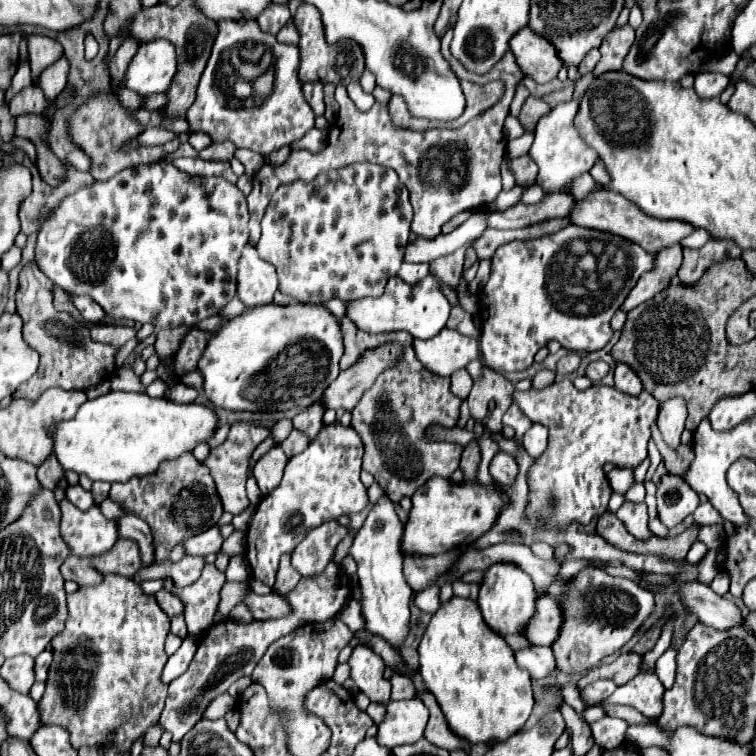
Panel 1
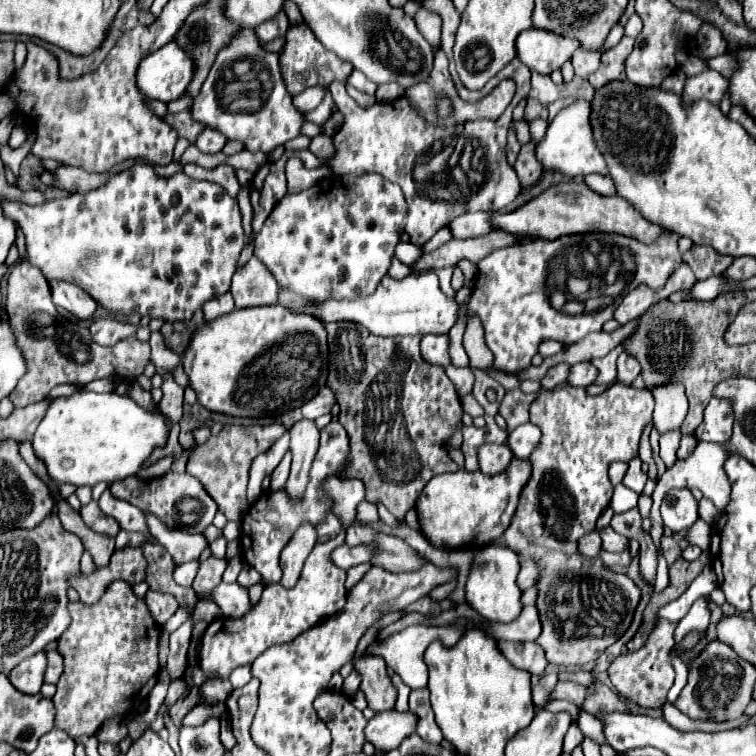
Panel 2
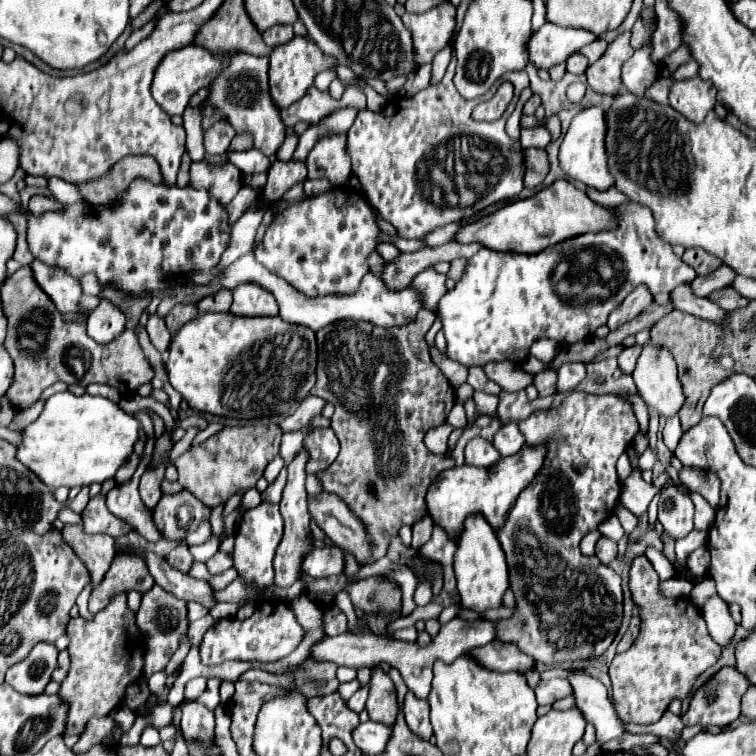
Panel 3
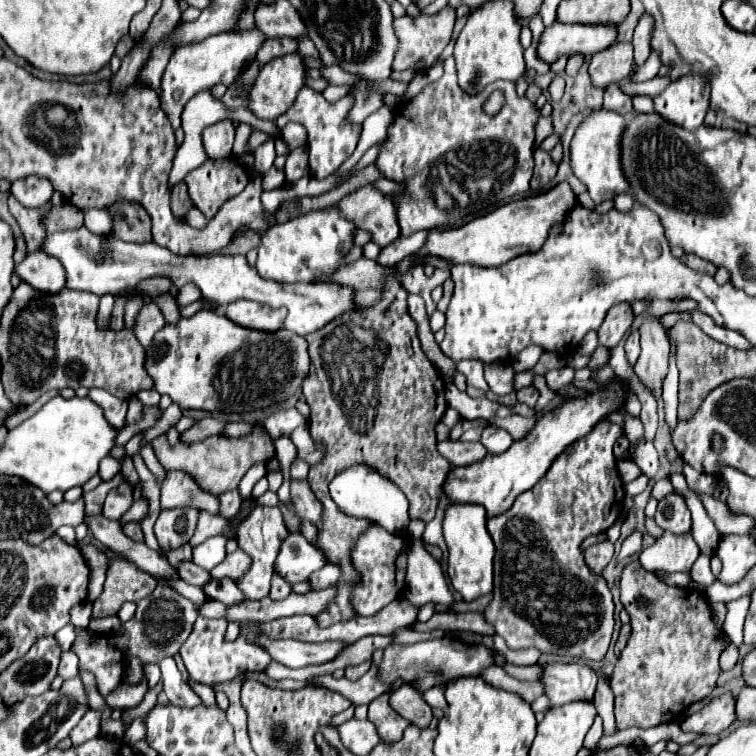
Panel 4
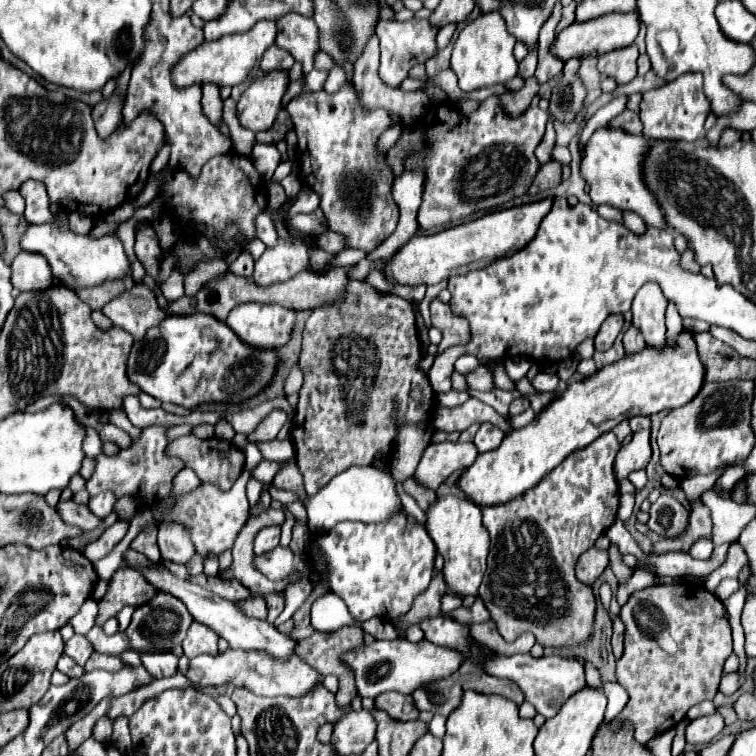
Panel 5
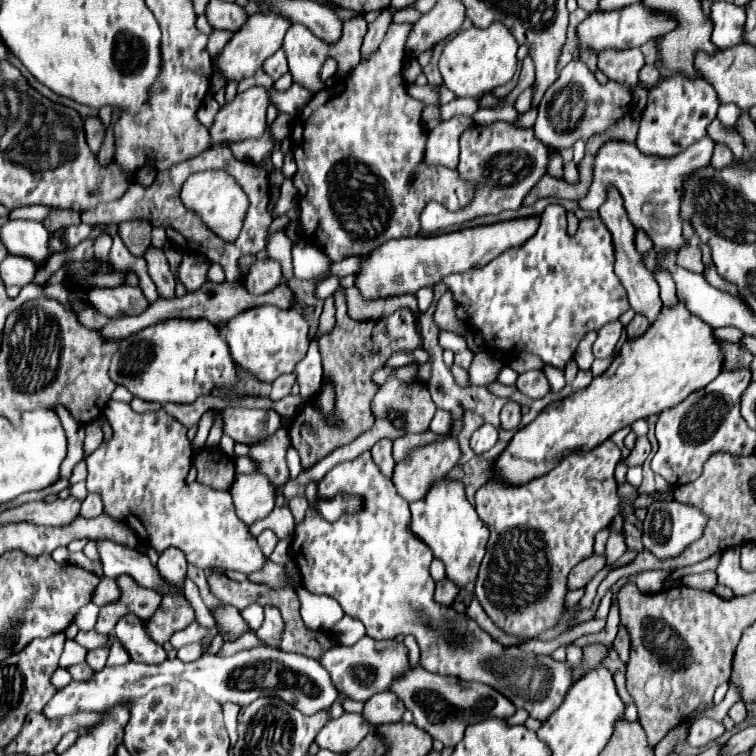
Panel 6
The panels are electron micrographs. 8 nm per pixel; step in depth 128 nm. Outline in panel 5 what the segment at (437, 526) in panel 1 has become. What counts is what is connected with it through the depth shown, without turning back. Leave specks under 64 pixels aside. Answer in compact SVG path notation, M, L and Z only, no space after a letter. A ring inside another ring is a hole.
M690 330L680 334L676 348L666 346L662 352L644 348L636 356L624 356L596 374L570 384L564 394L554 398L554 402L536 416L538 420L510 432L500 448L478 454L476 462L462 472L458 488L478 506L494 506L518 498L534 488L572 450L588 446L622 420L636 414L652 416L664 408L680 408L688 404L700 392L702 380L704 366L698 360Z

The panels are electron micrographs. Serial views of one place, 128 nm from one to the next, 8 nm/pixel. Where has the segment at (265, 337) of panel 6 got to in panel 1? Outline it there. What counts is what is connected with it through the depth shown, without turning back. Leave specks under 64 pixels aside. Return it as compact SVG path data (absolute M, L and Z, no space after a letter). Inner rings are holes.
M246 244L238 262L238 298L248 306L264 306L272 302L274 292L278 290L276 268L272 264L260 260L256 248Z

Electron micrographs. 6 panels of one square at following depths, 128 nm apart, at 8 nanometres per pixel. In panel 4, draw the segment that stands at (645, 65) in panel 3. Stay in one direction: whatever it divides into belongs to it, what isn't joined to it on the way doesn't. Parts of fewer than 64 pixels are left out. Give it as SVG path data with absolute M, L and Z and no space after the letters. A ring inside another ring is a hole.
M620 82L616 84L610 84L604 92L604 108L612 108L614 112L620 112L622 116L628 116L634 112L634 106L632 106L632 96L626 94L622 88L620 88Z

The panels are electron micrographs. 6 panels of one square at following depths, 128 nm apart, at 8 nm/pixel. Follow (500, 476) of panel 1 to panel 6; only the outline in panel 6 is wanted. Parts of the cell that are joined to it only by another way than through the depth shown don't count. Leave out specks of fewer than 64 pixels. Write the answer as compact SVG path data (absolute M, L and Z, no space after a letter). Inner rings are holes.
M454 436L446 438L444 442L428 444L396 464L392 482L404 500L420 500L428 494L432 484L446 478L448 472L458 466L460 456L462 452Z

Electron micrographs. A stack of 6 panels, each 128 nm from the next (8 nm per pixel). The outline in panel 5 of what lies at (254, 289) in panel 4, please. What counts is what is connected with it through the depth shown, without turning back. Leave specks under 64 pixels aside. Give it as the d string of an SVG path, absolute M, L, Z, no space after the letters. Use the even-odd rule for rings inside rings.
M58 210L54 218L56 220L50 224L30 224L20 244L28 252L44 254L52 264L52 272L56 272L56 278L64 286L80 290L100 286L108 280L122 280L132 274L132 264L124 252L124 244L116 236L94 238L90 234L76 234L72 232L68 214L64 210Z

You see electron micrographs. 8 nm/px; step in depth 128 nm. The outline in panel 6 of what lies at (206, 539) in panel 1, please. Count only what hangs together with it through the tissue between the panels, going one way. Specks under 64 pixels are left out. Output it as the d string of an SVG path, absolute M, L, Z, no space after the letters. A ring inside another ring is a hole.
M88 494L88 498L82 502L82 510L80 516L88 516L88 518L96 518L104 512L104 504L100 500L100 496L96 494Z

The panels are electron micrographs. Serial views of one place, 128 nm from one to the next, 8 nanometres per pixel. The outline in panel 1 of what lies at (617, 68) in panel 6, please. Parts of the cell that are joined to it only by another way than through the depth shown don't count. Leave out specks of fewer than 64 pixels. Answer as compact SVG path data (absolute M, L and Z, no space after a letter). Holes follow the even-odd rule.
M624 24L624 26L616 26L612 32L606 34L606 38L602 40L600 52L602 58L594 68L594 74L602 74L608 70L620 70L622 68L622 60L628 54L628 48L632 46L634 40L634 30Z

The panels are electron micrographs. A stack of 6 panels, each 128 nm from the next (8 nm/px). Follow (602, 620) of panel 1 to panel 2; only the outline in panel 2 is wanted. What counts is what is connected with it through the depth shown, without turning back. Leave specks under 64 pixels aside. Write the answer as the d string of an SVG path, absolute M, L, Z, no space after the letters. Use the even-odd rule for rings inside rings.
M620 382L612 384L598 396L590 396L584 388L574 388L570 384L554 390L540 388L540 394L530 404L530 422L540 426L542 440L530 456L532 474L520 492L516 514L504 532L504 542L520 556L520 562L526 558L536 558L542 568L536 606L540 606L540 620L544 620L544 628L536 644L544 648L546 658L552 664L584 666L596 660L608 646L622 638L640 604L642 592L626 574L616 574L602 566L598 558L586 558L576 552L576 534L588 534L596 528L596 520L610 504L614 492L608 478L608 464L614 460L630 462L638 456L640 438L646 424L652 422L652 412L654 396L648 388L638 390Z

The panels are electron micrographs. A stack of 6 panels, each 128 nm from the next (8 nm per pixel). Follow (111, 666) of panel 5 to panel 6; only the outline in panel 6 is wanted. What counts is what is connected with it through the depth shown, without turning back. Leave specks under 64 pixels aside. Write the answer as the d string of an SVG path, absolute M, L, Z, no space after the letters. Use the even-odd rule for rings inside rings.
M96 648L96 650L90 650L88 656L86 656L86 664L92 668L92 670L100 670L106 666L106 658L108 658L108 648Z

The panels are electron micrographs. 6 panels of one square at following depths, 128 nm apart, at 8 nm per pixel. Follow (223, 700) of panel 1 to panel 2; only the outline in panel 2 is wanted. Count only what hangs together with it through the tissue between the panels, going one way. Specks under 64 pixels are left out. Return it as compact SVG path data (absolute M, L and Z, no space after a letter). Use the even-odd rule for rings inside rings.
M198 704L186 714L186 718L182 720L182 726L194 726L194 724L206 722L208 718L218 718L222 710L224 710L224 704Z

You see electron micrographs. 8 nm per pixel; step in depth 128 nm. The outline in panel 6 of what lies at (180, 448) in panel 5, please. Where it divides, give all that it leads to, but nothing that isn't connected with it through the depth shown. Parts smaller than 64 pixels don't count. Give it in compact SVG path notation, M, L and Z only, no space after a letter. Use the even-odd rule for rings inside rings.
M218 446L202 448L192 456L192 464L198 470L198 482L216 490L228 490L236 478L234 460L228 458Z

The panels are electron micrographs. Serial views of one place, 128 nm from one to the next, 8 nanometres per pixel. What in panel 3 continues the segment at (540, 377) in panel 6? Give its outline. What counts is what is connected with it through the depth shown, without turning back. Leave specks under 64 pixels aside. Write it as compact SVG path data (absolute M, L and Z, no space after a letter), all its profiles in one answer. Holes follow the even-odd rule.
M570 362L558 368L558 392L566 394L574 390L586 378L586 364L584 362Z

